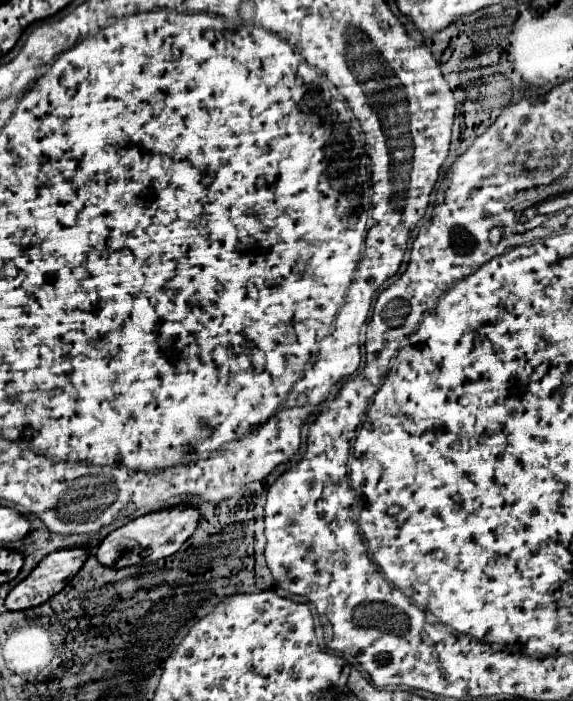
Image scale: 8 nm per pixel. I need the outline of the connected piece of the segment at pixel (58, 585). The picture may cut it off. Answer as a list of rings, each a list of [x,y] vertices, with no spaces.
[[[66,548],[48,554],[8,596],[4,606],[8,610],[28,610],[44,604],[58,594],[66,582],[82,568],[88,550]]]

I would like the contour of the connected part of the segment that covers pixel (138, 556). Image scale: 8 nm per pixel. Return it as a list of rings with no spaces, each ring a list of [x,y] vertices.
[[[176,506],[176,508],[140,516],[136,520],[130,520],[126,526],[110,532],[98,544],[96,560],[106,568],[124,568],[124,566],[132,566],[132,564],[156,562],[160,558],[172,556],[174,552],[180,550],[180,546],[186,542],[186,538],[192,536],[198,520],[200,520],[200,514],[188,506]]]

